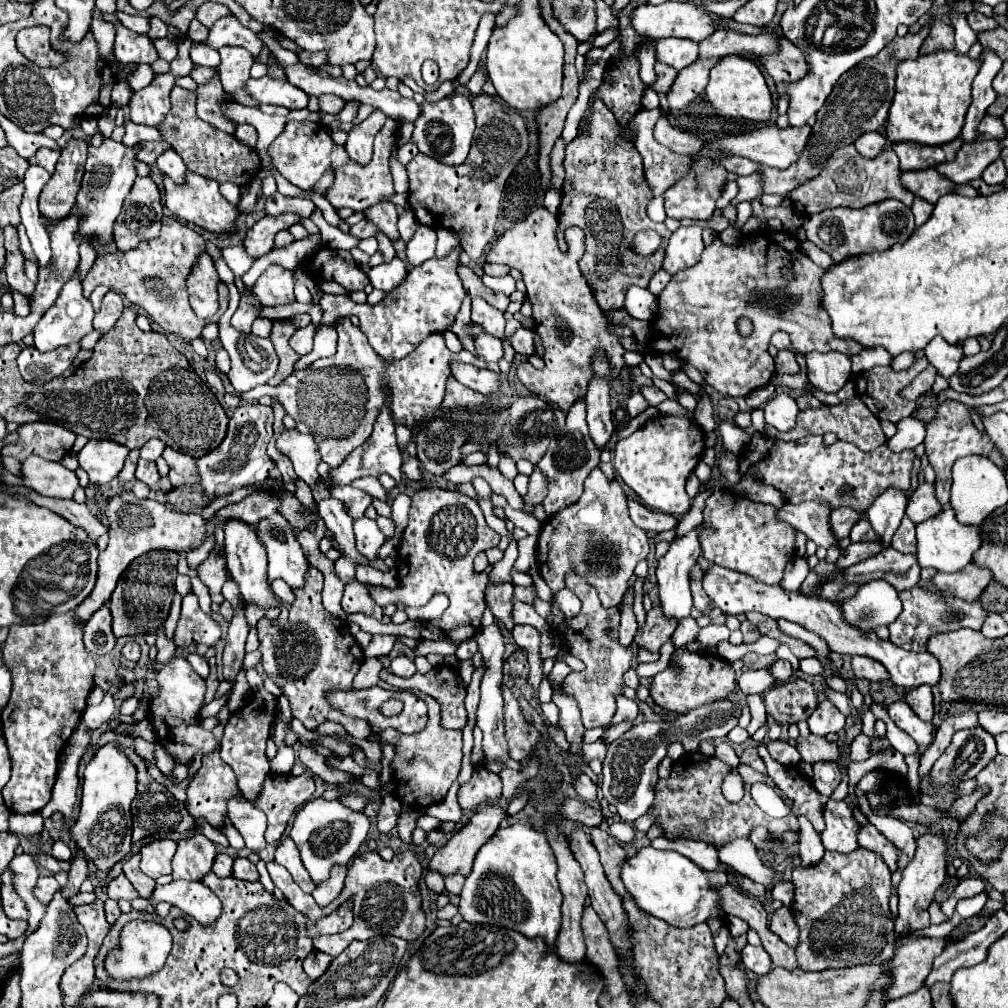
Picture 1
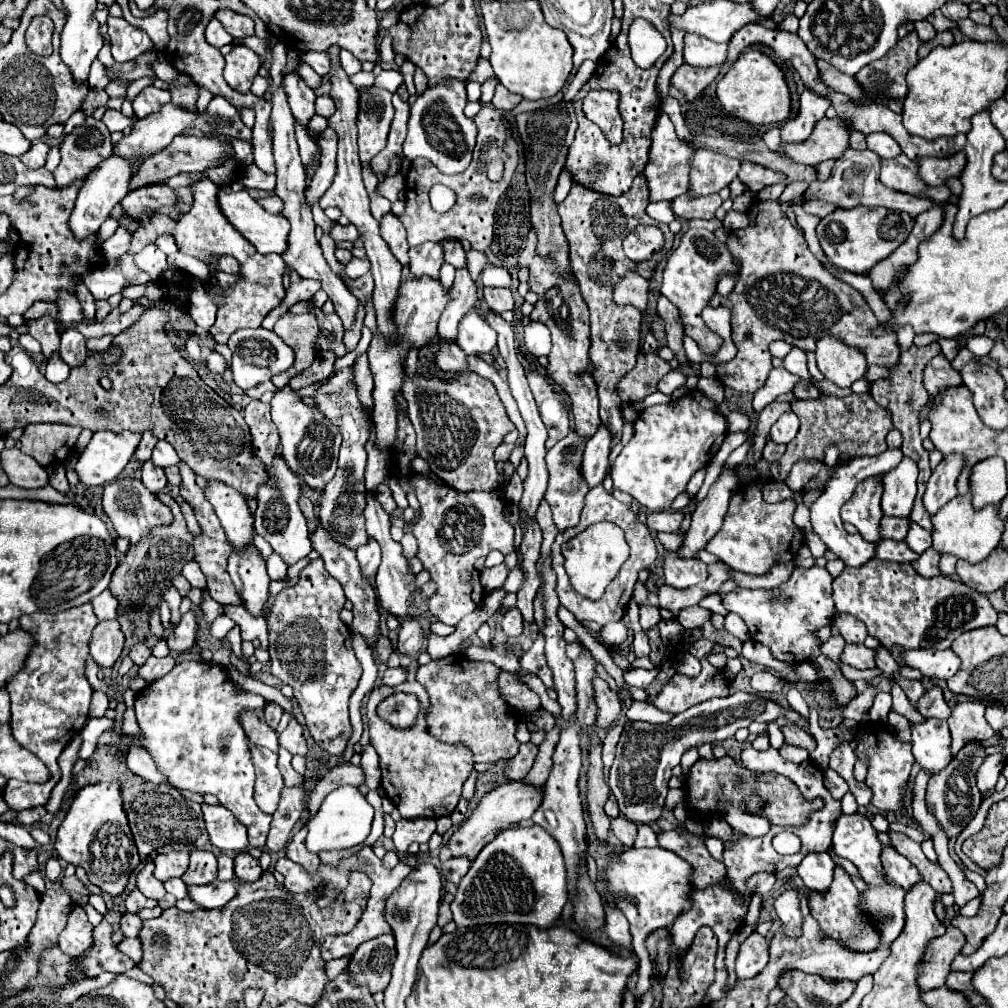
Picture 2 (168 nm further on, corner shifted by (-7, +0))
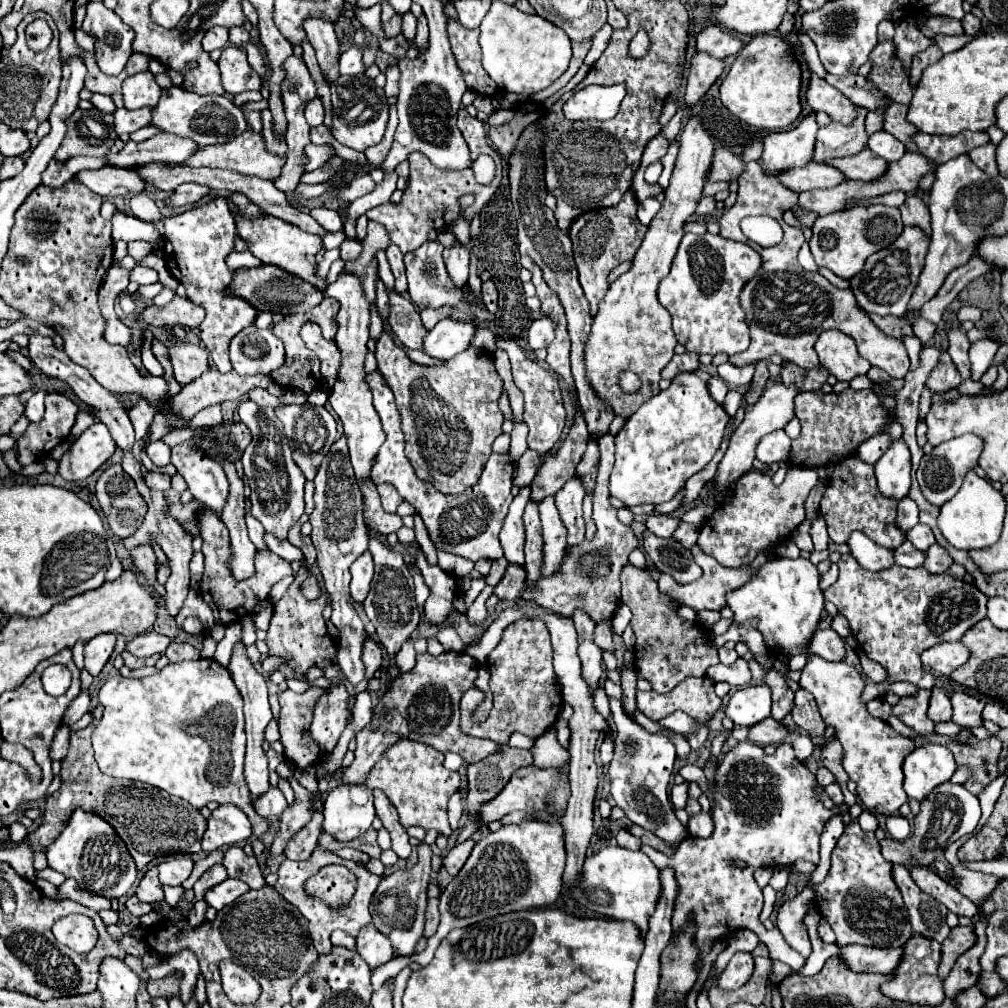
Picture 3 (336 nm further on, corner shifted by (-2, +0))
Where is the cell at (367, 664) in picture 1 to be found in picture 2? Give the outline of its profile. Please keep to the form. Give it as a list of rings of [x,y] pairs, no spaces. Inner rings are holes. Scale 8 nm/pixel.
[[[409,671],[405,683],[401,685],[395,687],[383,685],[371,691],[367,703],[367,717],[369,717],[371,745],[375,747],[381,759],[381,787],[385,789],[385,795],[393,801],[393,805],[399,809],[403,819],[417,819],[417,817],[439,819],[451,815],[459,803],[461,787],[469,777],[469,773],[473,771],[473,755],[465,747],[447,745],[429,735],[425,713],[431,707],[431,703],[421,707],[415,725],[411,725],[409,729],[397,729],[389,725],[385,719],[381,719],[377,715],[377,703],[381,703],[385,697],[393,693],[411,693],[421,703],[423,697],[427,697],[427,691],[415,681],[415,671]]]

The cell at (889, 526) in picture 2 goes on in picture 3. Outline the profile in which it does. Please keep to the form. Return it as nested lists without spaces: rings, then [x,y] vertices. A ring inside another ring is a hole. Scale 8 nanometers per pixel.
[[[902,499],[898,503],[898,513],[896,513],[896,525],[900,531],[908,533],[914,525],[918,523],[918,507],[912,503],[912,499]]]

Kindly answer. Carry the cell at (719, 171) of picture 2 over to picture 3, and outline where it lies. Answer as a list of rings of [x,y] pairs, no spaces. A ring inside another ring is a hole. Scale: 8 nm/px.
[[[690,119],[680,133],[680,151],[676,157],[676,165],[672,171],[670,185],[664,193],[664,203],[658,215],[652,219],[644,243],[636,251],[632,259],[632,267],[628,273],[620,275],[608,289],[606,297],[600,301],[598,315],[594,317],[592,333],[586,347],[586,367],[588,379],[594,391],[610,403],[616,415],[628,419],[632,413],[640,409],[650,397],[660,393],[658,381],[664,365],[674,357],[676,335],[672,331],[672,319],[668,311],[660,305],[656,297],[656,287],[662,277],[668,275],[670,263],[676,255],[678,243],[684,235],[684,223],[694,215],[704,185],[708,183],[708,173],[712,169],[714,145],[710,135],[704,131],[698,119]],[[632,371],[640,377],[640,389],[634,393],[626,393],[620,387],[620,373]]]

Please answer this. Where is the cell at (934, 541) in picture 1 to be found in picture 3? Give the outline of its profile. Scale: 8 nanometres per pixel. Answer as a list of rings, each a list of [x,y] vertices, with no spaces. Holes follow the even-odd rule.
[[[972,469],[968,471],[960,491],[948,503],[942,505],[938,515],[938,527],[946,537],[946,541],[956,549],[964,549],[964,551],[984,549],[1000,539],[1004,513],[1006,513],[1006,503],[1002,493],[992,483],[978,477],[978,473]]]

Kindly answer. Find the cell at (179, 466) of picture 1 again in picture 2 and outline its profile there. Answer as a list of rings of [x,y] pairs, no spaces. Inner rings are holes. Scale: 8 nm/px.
[[[179,463],[179,469],[181,469],[181,477],[183,477],[181,495],[193,507],[195,517],[197,517],[199,527],[201,527],[201,535],[195,537],[193,547],[195,547],[195,561],[199,563],[199,567],[201,567],[205,579],[207,579],[207,591],[221,605],[243,605],[243,599],[237,593],[237,589],[233,587],[233,583],[229,579],[229,573],[227,573],[227,557],[231,555],[231,547],[229,547],[227,535],[225,535],[225,531],[223,531],[223,527],[221,527],[221,523],[219,523],[219,519],[217,519],[211,503],[205,499],[203,489],[195,483],[195,473],[189,471],[189,467],[185,463]]]

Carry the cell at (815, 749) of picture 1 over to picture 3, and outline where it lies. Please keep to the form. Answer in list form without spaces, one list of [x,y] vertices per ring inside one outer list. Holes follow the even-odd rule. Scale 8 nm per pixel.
[[[772,717],[764,719],[764,723],[756,723],[748,735],[750,741],[760,743],[760,745],[780,745],[780,743],[784,743],[786,737],[788,737],[786,725],[782,725],[780,721],[772,719]]]

